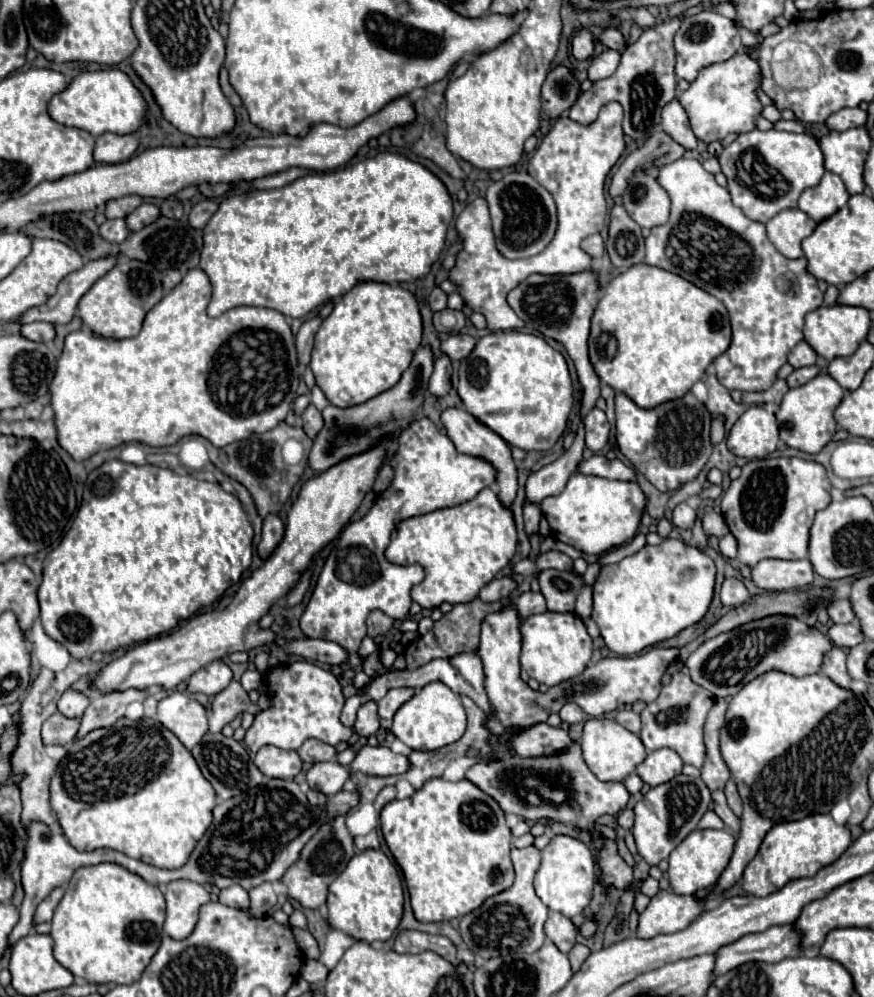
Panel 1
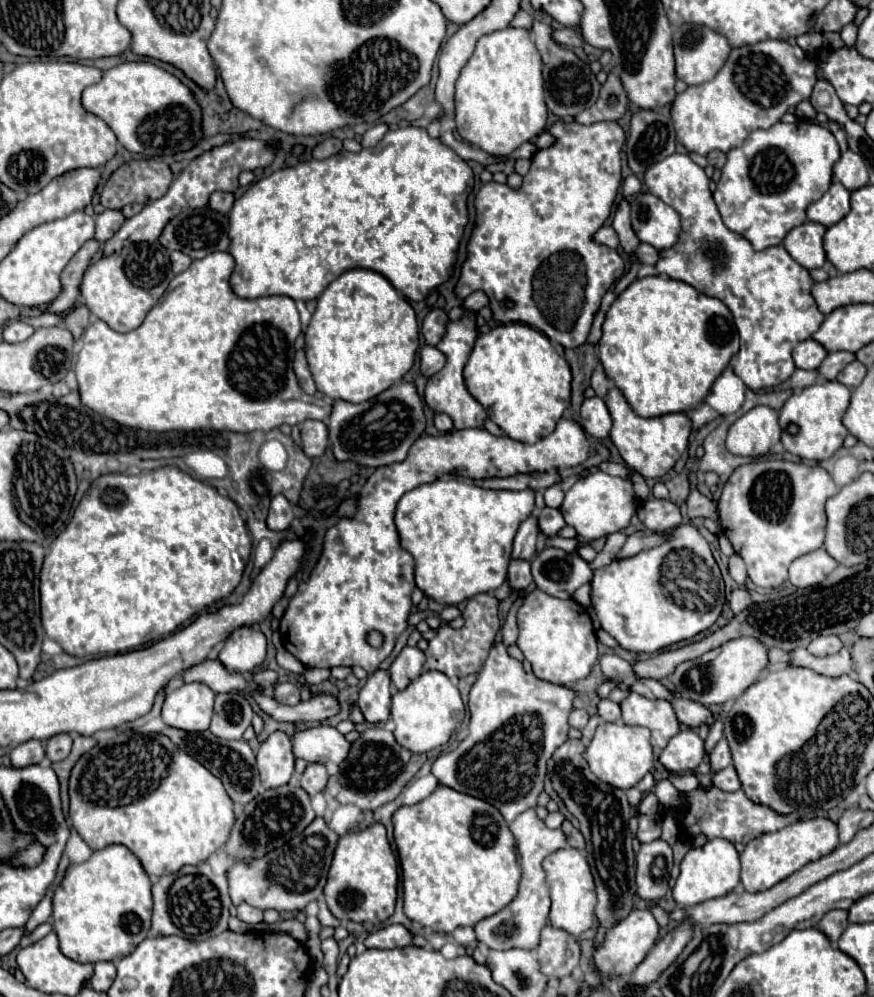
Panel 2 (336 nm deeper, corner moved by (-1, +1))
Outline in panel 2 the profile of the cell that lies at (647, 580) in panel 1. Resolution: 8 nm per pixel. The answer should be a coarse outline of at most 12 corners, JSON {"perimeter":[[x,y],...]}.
{"perimeter":[[695,526],[595,570],[601,628],[651,654],[713,626],[725,584]]}

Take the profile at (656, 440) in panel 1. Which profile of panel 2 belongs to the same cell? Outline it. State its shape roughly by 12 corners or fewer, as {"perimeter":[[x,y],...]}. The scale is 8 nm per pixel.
{"perimeter":[[615,386],[611,440],[629,468],[661,478],[685,452],[691,420],[641,418]]}

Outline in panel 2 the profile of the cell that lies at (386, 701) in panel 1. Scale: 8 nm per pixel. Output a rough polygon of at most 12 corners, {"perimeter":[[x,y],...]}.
{"perimeter":[[405,646],[389,668],[395,688],[423,672],[425,654]]}

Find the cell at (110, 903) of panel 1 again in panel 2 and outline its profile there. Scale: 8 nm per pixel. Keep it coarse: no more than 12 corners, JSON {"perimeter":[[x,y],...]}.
{"perimeter":[[123,844],[71,864],[53,894],[61,952],[127,956],[151,882]]}

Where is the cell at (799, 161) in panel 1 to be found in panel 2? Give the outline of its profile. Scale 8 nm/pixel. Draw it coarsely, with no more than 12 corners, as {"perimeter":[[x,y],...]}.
{"perimeter":[[777,122],[727,154],[713,194],[755,250],[831,186],[839,144]]}

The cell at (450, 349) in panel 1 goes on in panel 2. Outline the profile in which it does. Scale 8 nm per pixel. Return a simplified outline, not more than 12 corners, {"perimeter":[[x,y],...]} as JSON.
{"perimeter":[[435,346],[421,348],[421,374],[433,376],[445,364]]}

